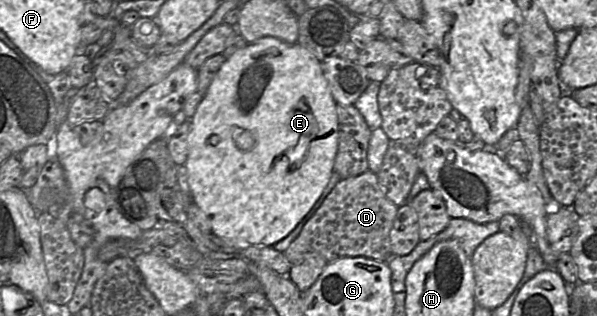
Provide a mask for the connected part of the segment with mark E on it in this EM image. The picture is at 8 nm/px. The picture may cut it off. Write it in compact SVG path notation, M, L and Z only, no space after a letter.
M263 37L234 53L222 64L210 83L194 116L190 119L187 137L188 155L185 162L187 180L193 202L207 217L211 232L221 239L246 241L251 246L274 246L290 234L312 209L326 188L331 175L338 146L337 104L324 76L321 62L298 42L289 44L274 37Z

